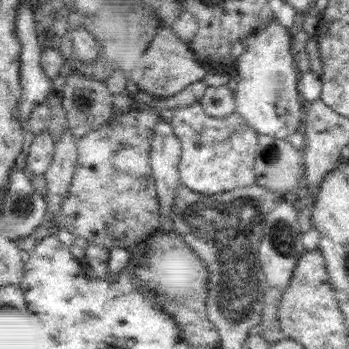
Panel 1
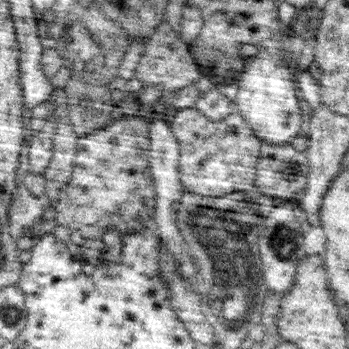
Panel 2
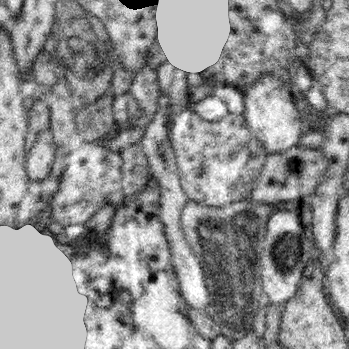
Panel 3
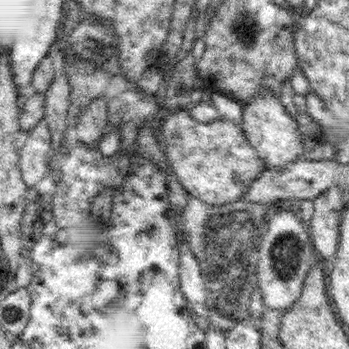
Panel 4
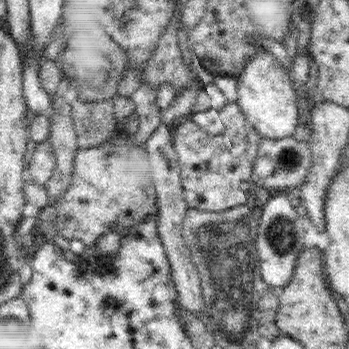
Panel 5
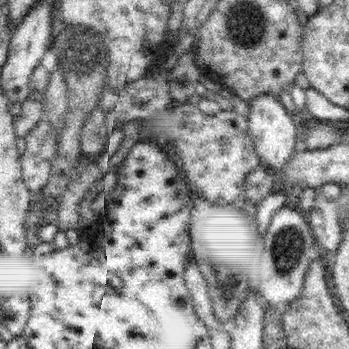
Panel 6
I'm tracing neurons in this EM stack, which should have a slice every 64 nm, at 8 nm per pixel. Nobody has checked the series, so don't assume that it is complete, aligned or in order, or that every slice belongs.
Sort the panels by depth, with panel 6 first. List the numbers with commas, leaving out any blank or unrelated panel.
6, 4, 3, 5, 2, 1

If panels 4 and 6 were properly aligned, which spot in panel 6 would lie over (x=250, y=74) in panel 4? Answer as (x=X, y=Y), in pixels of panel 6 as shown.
(x=253, y=67)

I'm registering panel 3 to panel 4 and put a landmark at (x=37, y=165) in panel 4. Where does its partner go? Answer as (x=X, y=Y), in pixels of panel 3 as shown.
(x=44, y=165)

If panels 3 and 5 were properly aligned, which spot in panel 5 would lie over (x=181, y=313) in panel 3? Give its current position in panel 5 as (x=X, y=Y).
(x=179, y=323)

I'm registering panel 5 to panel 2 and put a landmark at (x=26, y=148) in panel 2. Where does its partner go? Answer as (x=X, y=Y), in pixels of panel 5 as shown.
(x=28, y=160)

